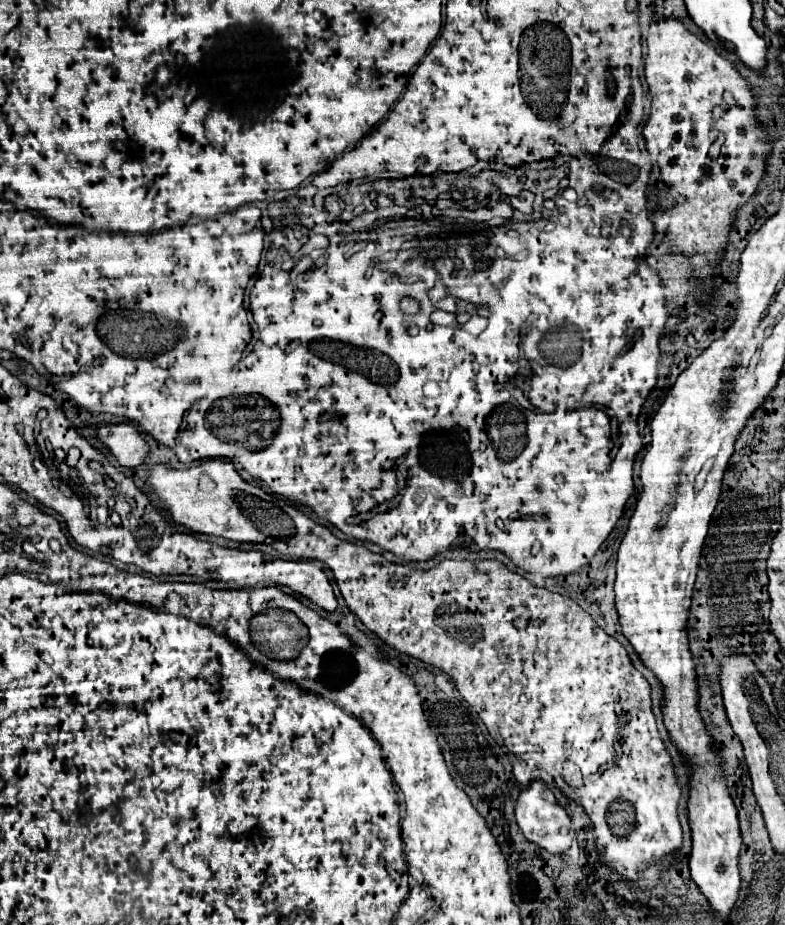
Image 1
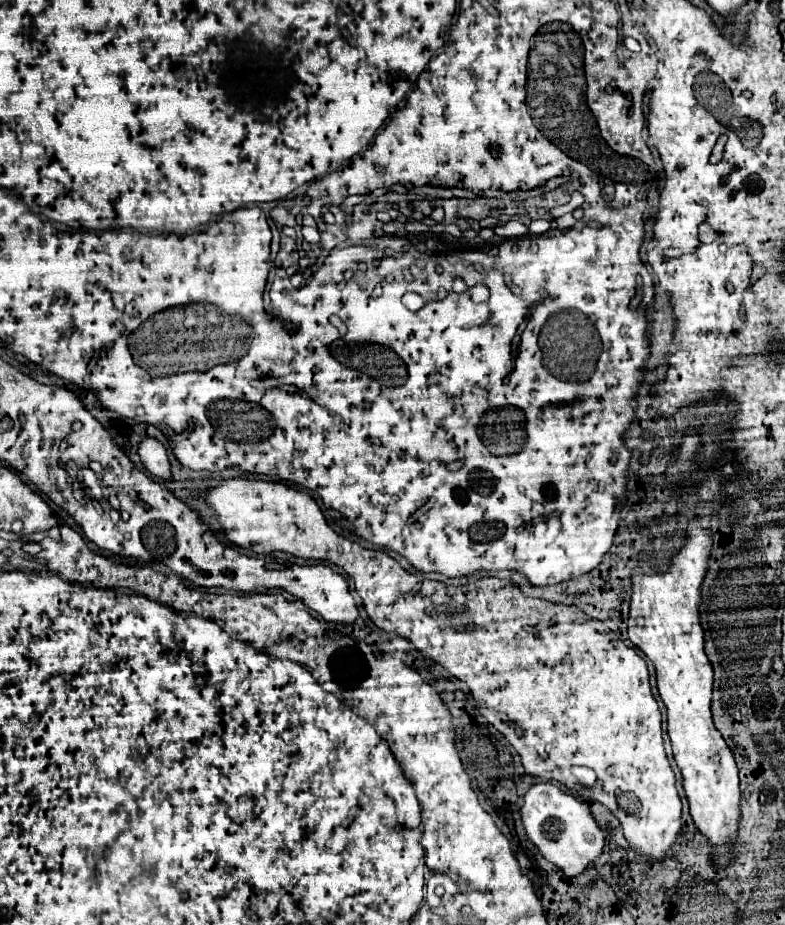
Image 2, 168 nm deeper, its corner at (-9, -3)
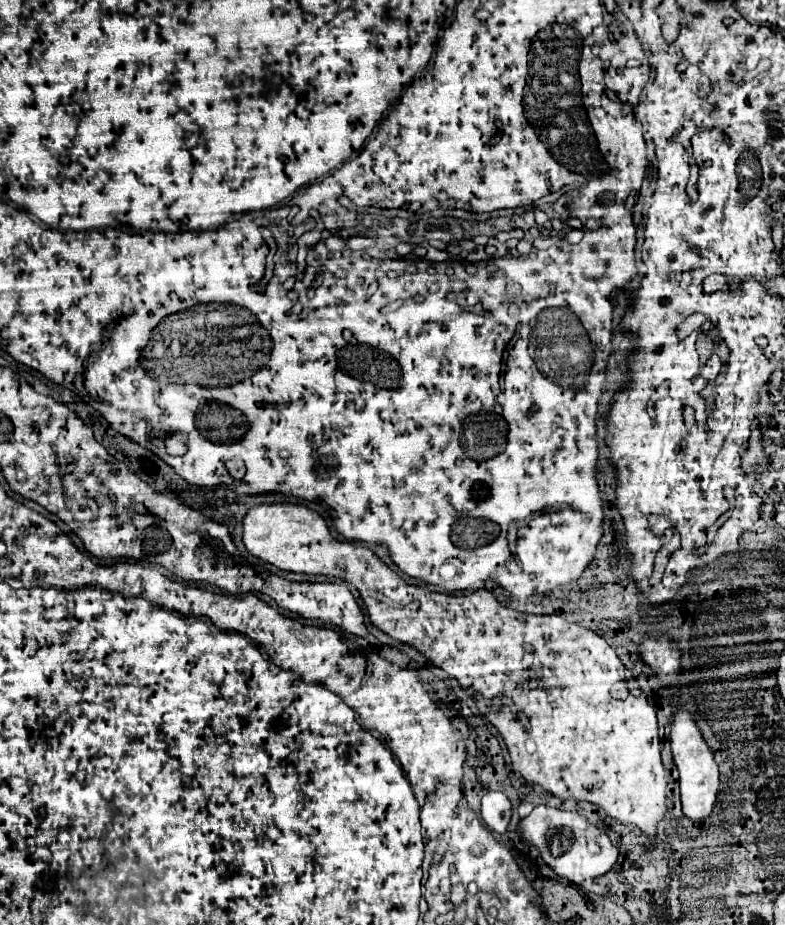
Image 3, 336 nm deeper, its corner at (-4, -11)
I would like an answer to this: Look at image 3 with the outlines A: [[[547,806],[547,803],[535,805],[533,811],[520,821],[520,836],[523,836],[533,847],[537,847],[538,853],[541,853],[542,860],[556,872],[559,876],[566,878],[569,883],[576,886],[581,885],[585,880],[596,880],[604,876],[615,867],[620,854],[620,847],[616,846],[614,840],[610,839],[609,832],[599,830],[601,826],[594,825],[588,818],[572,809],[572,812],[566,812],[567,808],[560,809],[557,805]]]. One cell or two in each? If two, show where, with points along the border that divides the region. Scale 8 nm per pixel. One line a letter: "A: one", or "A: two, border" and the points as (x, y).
A: one

